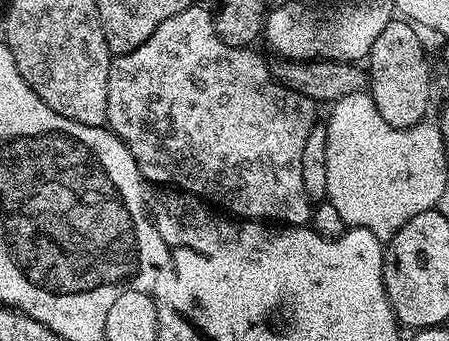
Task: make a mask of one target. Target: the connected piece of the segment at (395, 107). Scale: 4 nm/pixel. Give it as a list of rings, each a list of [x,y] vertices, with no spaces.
[[[395,17],[379,33],[375,45],[371,45],[367,56],[367,91],[373,96],[375,109],[379,109],[379,117],[387,121],[392,127],[414,127],[426,118],[429,111],[429,94],[433,91],[433,79],[429,76],[429,59],[425,56],[425,47],[417,36],[417,31],[409,23],[404,23],[404,18]]]

